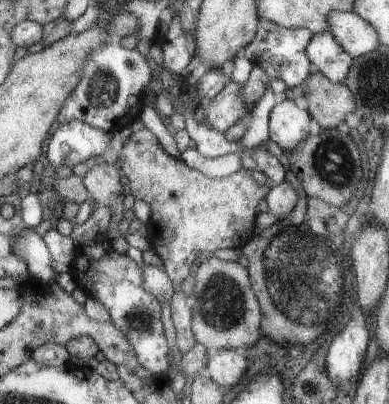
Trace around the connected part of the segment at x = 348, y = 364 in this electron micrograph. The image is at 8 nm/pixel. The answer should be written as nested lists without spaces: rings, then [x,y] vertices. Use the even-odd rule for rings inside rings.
[[[358,315],[351,317],[327,348],[326,372],[332,382],[346,382],[360,365],[368,345],[368,327]]]

